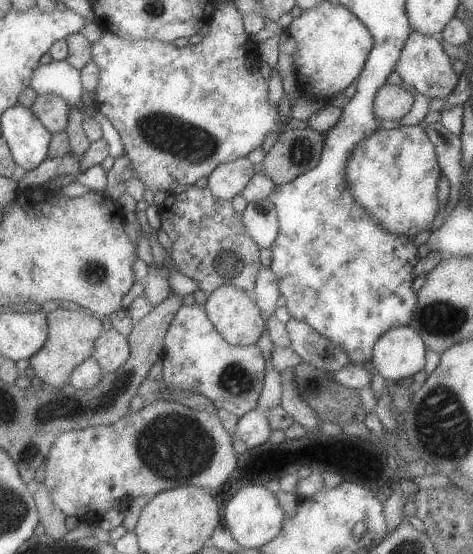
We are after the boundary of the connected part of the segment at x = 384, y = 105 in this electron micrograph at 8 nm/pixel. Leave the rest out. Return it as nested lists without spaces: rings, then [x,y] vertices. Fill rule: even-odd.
[[[385,84],[376,93],[374,112],[380,120],[400,120],[411,111],[415,98],[403,86]]]

